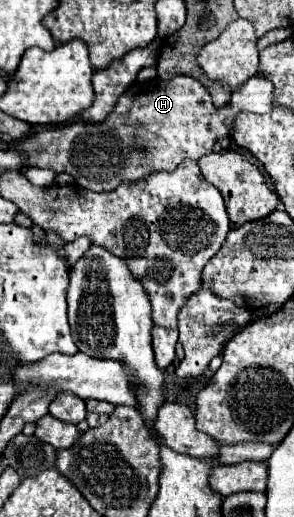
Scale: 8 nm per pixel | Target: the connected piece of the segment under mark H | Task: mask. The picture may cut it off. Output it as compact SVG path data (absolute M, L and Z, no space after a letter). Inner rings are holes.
M173 77L169 81L153 79L147 83L133 83L117 101L115 109L107 115L101 123L71 123L61 129L41 129L33 135L29 135L23 143L19 143L17 149L27 153L27 167L47 167L55 173L69 173L77 185L91 189L91 191L113 191L119 183L125 179L143 179L151 171L173 171L183 159L199 159L203 155L209 155L215 139L219 135L229 133L229 125L233 123L233 117L239 111L251 111L251 113L269 113L273 107L273 83L263 77L251 77L245 85L241 85L231 101L223 109L215 109L211 103L211 95L205 91L205 87L191 77ZM137 139L143 143L145 153L139 153Z

